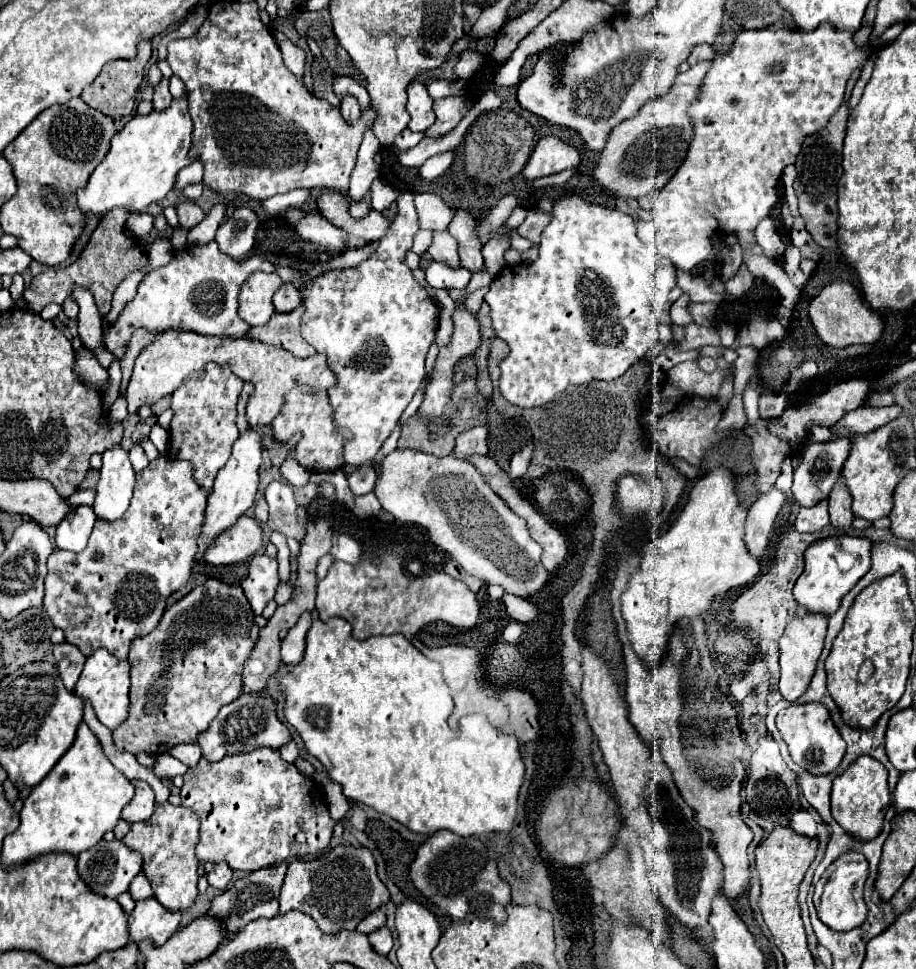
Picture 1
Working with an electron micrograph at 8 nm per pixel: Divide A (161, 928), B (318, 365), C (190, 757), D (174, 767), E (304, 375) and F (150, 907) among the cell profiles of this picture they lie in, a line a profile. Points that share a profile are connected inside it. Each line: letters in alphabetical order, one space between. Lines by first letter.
A F
B E
C
D

